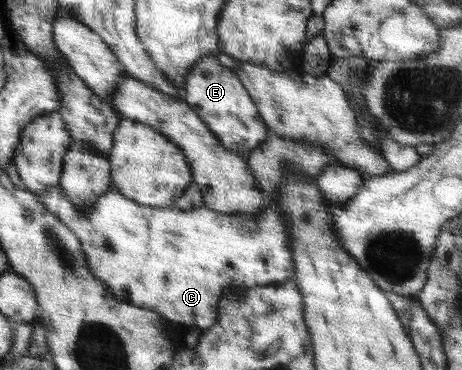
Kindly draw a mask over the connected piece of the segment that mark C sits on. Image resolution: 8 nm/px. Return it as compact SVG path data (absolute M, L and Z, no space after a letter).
M54 185L48 187L43 193L35 193L41 203L45 204L45 207L57 217L57 220L61 221L63 225L67 226L67 229L73 231L73 235L80 241L81 249L87 257L87 267L90 272L98 277L101 283L107 285L111 295L120 302L125 302L137 307L151 309L157 313L160 313L167 320L171 320L177 324L186 324L188 326L196 325L201 330L206 330L208 327L215 325L218 318L219 300L223 297L223 293L226 288L231 284L241 284L250 288L256 286L267 286L270 284L285 283L289 279L294 277L293 257L291 257L291 245L289 245L289 239L287 239L287 221L281 208L278 208L277 204L268 200L265 204L262 212L255 214L254 216L242 216L241 214L220 214L214 212L212 209L205 207L204 205L194 210L182 210L175 205L167 207L151 207L138 204L136 201L121 195L118 191L107 191L103 195L97 198L97 201L88 207L88 209L82 209L82 207L75 207L71 200L66 196L66 193L62 191L60 185Z

